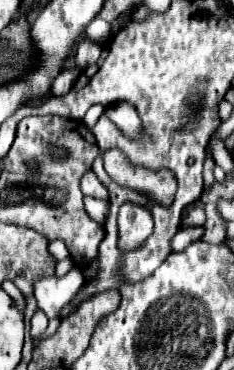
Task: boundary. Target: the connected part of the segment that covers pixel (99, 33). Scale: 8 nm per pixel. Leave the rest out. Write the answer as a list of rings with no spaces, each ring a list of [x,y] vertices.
[[[96,17],[85,29],[88,39],[95,42],[107,40],[112,33],[112,25],[100,17]]]

